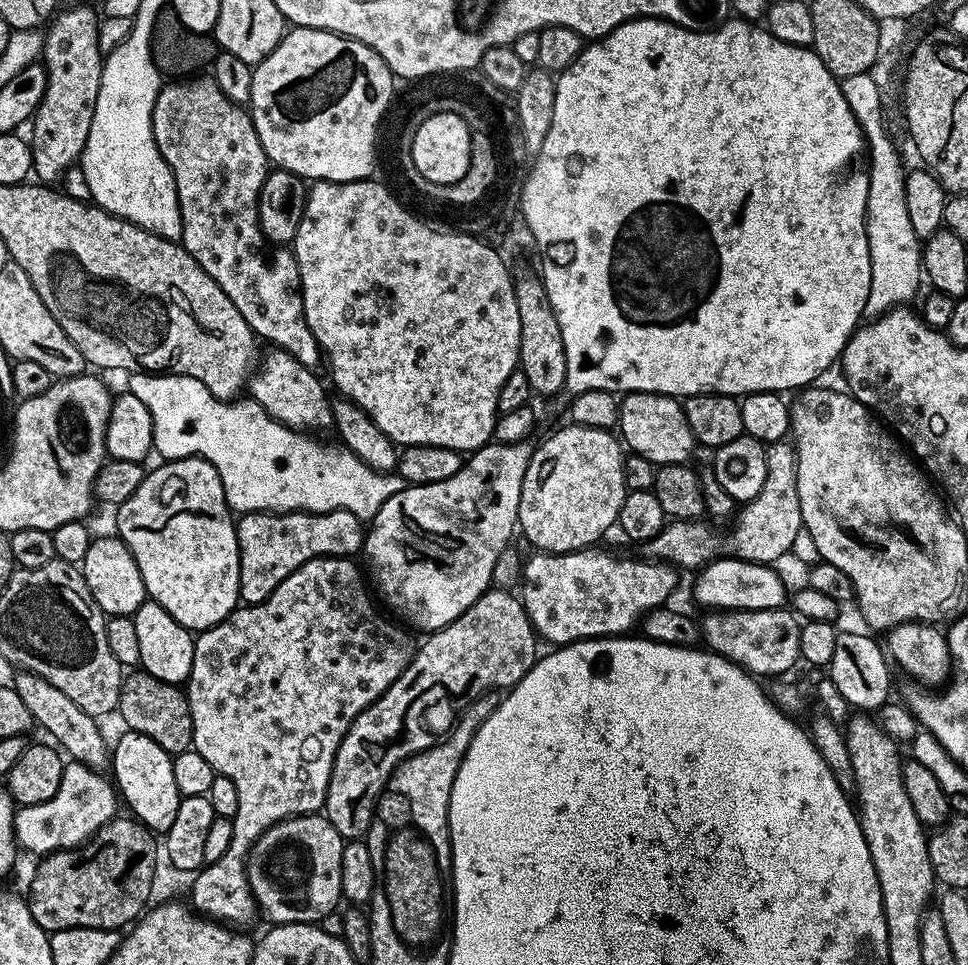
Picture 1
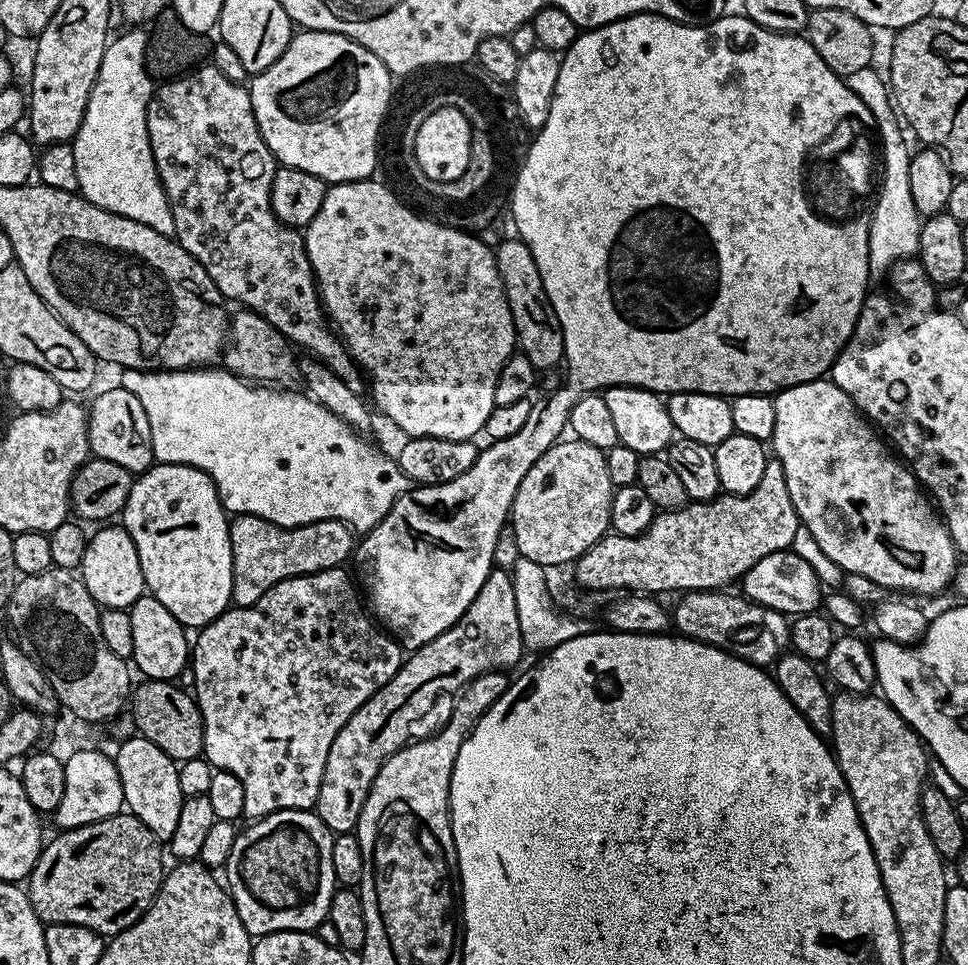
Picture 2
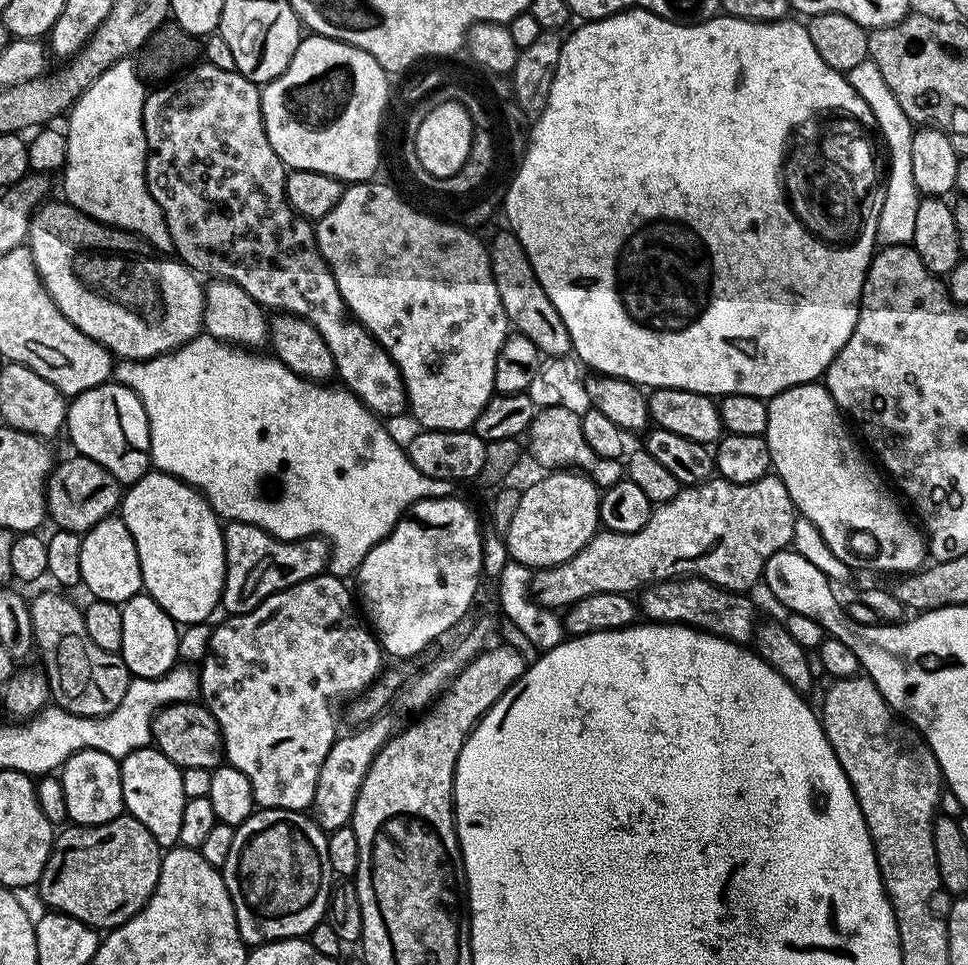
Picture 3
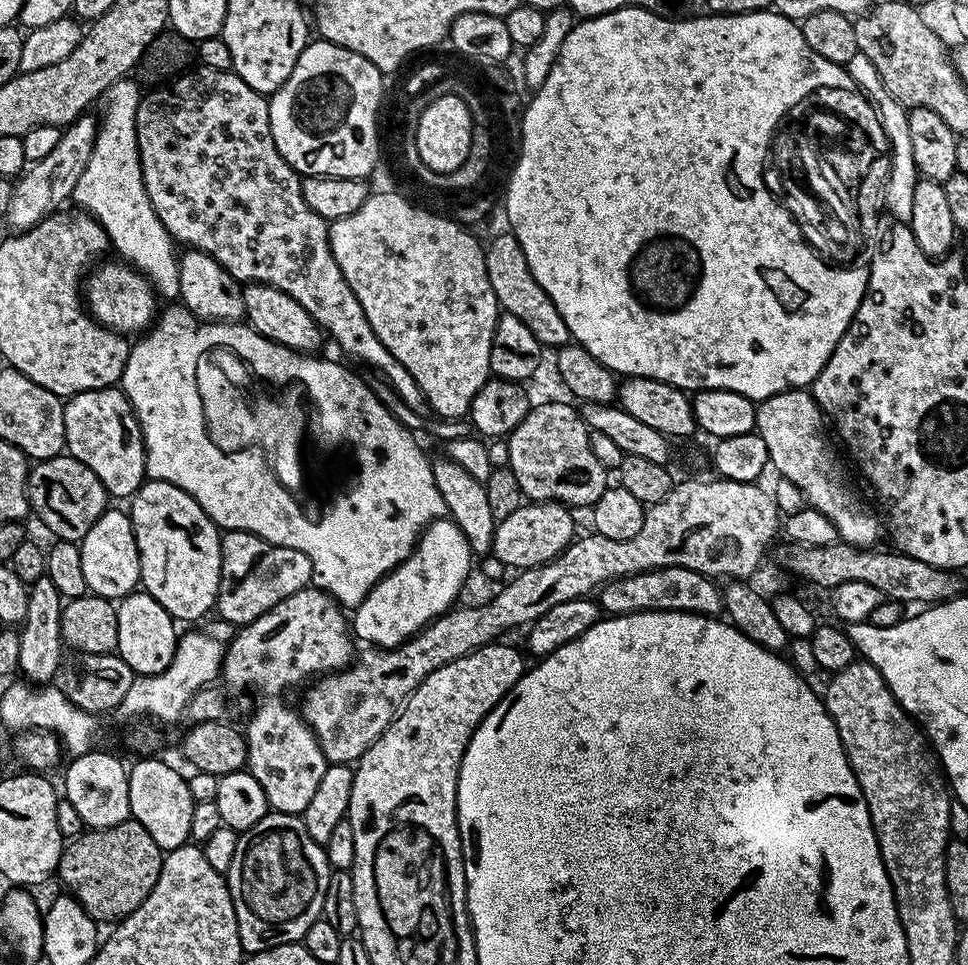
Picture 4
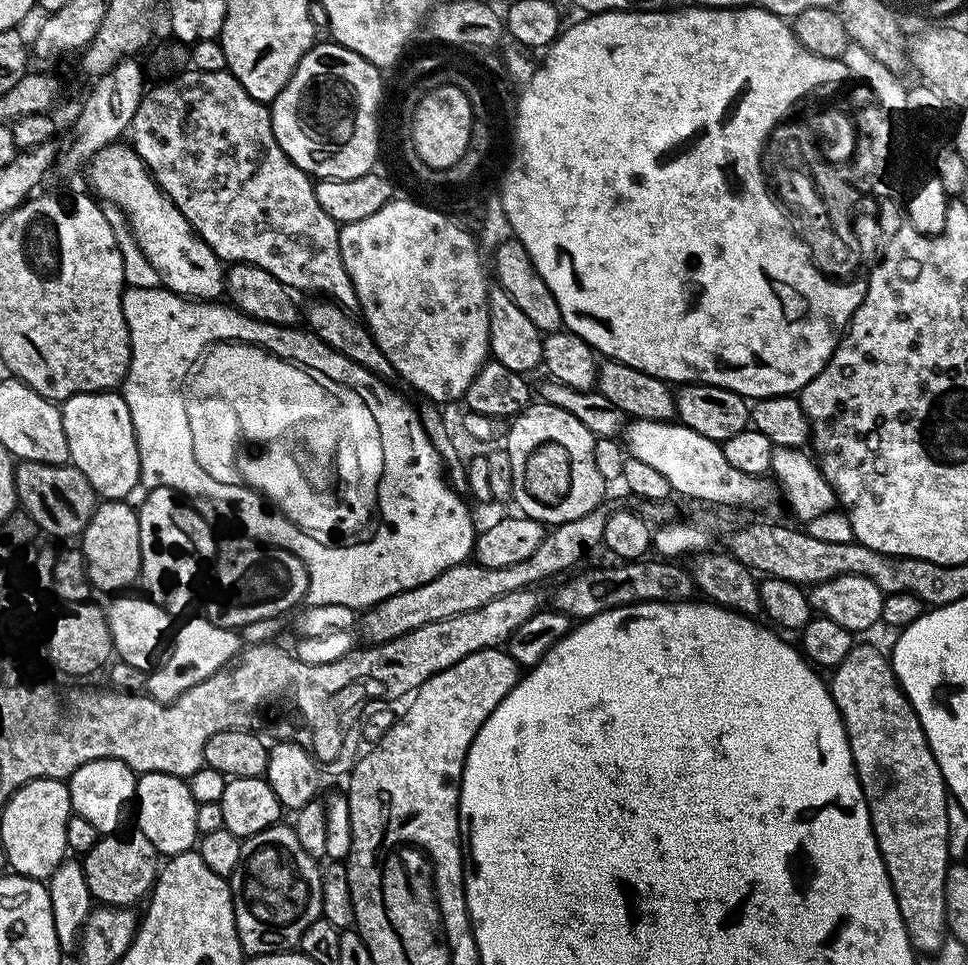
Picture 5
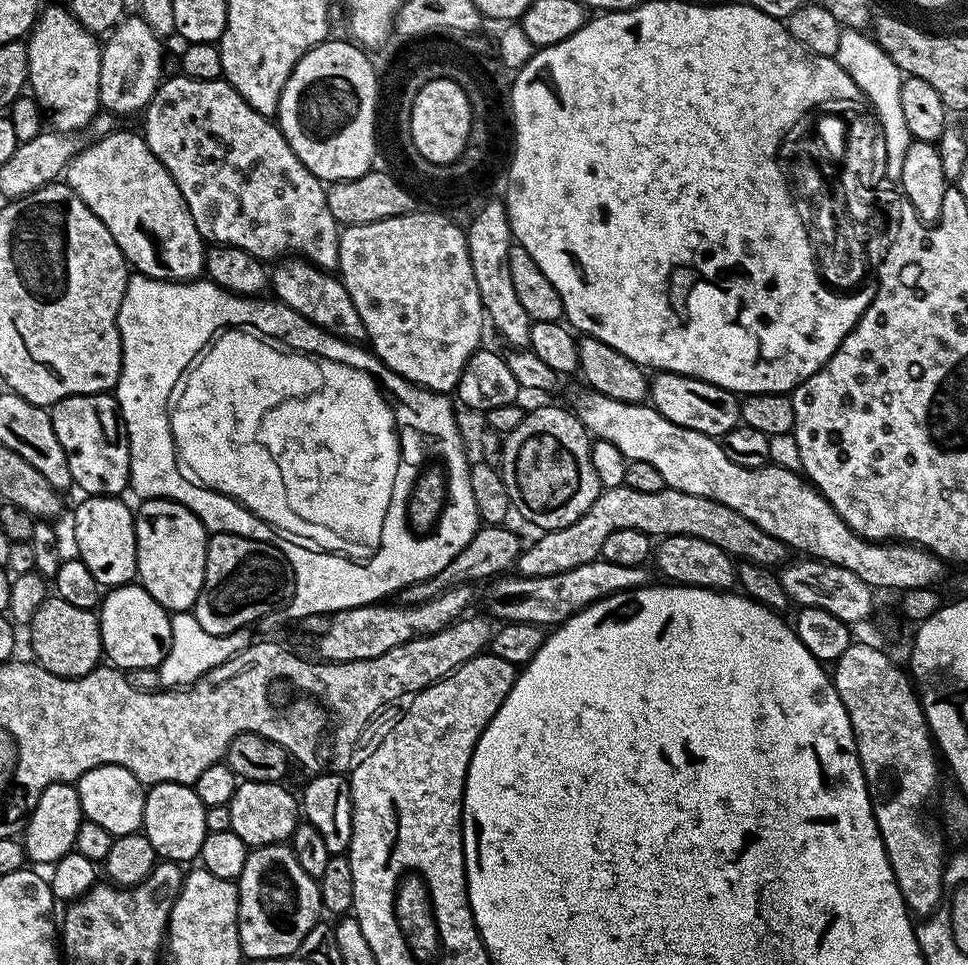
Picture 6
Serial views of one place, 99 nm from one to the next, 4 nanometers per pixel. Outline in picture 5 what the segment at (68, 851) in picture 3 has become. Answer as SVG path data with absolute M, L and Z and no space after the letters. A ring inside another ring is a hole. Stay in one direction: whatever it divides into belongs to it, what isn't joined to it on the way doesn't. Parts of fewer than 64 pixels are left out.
M139 830L131 831L101 835L100 841L89 852L83 853L86 884L90 886L90 894L97 905L127 908L135 905L135 900L143 901L156 883L162 857L146 834Z

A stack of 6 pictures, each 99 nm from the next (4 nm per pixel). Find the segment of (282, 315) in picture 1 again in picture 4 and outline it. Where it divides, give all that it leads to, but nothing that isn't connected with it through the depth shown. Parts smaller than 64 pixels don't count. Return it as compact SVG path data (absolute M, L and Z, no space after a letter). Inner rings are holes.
M203 66L193 67L141 95L136 115L136 145L140 151L140 169L144 175L146 194L154 206L154 214L158 214L162 226L166 226L166 230L171 236L177 241L185 240L193 249L214 257L238 281L249 284L269 284L278 290L286 290L286 294L290 294L290 298L294 298L294 302L299 302L305 310L310 310L310 318L314 318L314 322L327 333L331 343L333 340L349 356L349 358L347 357L349 361L357 360L360 364L368 364L364 366L371 371L379 372L386 382L390 382L390 386L394 386L398 398L402 398L402 402L406 402L406 406L410 406L410 410L414 410L414 414L422 417L429 415L428 399L426 394L422 394L418 382L414 382L414 374L410 374L410 370L406 370L406 366L402 366L402 362L398 362L398 358L394 358L394 354L390 354L390 350L386 350L386 346L382 346L382 338L378 338L378 334L374 334L374 326L370 326L370 318L366 318L366 310L362 310L362 302L358 302L358 298L354 298L354 290L350 290L342 270L338 270L338 262L334 262L328 241L329 221L314 214L314 210L310 210L310 206L306 206L306 198L302 198L302 186L300 185L301 173L290 167L286 158L282 158L270 130L270 114L265 93L255 92L250 86L246 86L246 82L242 82L242 78L234 71L223 72L222 70L210 70Z

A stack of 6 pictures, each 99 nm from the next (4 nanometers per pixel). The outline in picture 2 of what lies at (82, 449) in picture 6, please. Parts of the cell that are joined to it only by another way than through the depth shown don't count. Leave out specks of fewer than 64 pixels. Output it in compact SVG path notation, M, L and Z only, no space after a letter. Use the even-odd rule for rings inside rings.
M113 386L100 392L92 400L88 413L88 447L91 455L97 460L118 462L126 466L133 474L147 472L154 463L152 439L150 438L150 418L142 410L142 402L130 394L130 390Z

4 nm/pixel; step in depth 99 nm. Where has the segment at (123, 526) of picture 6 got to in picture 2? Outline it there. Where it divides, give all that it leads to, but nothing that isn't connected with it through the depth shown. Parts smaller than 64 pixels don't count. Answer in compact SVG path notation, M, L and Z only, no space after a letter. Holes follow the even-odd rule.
M112 526L97 527L100 529L89 535L86 554L82 558L78 572L86 590L101 609L131 609L132 603L146 592L142 566L138 562L138 550L124 527L108 527Z

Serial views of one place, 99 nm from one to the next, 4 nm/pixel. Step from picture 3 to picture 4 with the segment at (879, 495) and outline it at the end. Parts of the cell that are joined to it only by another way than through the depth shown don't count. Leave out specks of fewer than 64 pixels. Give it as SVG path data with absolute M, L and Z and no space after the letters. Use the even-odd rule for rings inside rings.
M790 388L787 392L779 392L778 394L774 394L770 398L766 398L765 400L759 401L756 404L756 427L754 431L760 435L762 438L762 442L766 442L766 450L768 451L768 463L774 469L777 468L778 471L781 472L782 475L785 476L786 479L789 480L790 483L793 484L794 487L797 488L798 491L801 492L802 495L805 496L807 507L817 508L819 512L822 514L826 514L826 518L830 518L830 522L834 522L834 526L836 527L836 535L839 537L841 541L845 544L853 544L856 548L872 548L875 545L875 540L879 538L880 532L882 536L882 520L879 515L875 516L874 513L871 512L870 509L867 508L866 505L863 504L862 501L859 500L858 497L855 496L854 493L848 489L848 484L844 481L844 468L840 465L840 460L836 457L836 452L834 449L828 445L828 440L824 437L824 424L826 428L826 417L823 412L820 411L820 407L818 406L818 402L816 399L812 397L811 391L805 390L803 388Z

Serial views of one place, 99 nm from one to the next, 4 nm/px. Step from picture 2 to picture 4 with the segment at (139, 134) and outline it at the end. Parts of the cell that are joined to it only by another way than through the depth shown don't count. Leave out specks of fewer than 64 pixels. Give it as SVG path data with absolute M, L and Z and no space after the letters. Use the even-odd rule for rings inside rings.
M132 78L122 79L108 88L102 100L104 117L101 115L98 120L94 150L86 162L86 168L82 170L82 178L78 178L74 200L75 203L80 203L77 205L88 215L93 216L106 230L109 245L114 249L114 252L116 248L115 255L121 261L131 264L137 272L145 276L163 299L165 296L168 302L172 302L180 294L180 283L178 282L180 262L174 237L166 230L166 226L162 226L158 214L154 214L154 206L146 194L144 175L140 169L140 151L136 145L136 115L141 95L141 85Z

